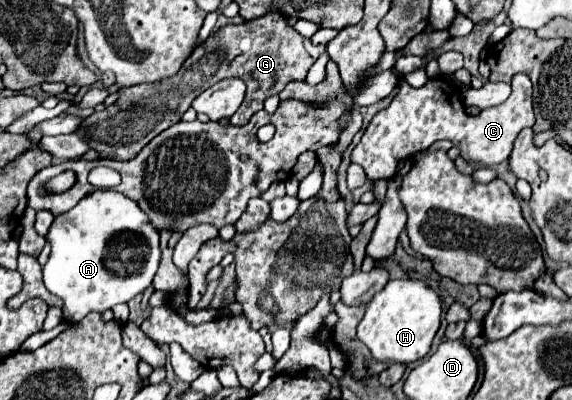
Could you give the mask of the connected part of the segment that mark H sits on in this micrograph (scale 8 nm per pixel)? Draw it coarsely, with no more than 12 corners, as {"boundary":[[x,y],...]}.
{"boundary":[[390,280],[358,340],[390,364],[422,360],[442,306],[418,280]]}

